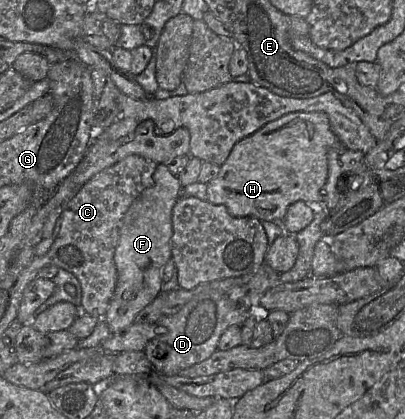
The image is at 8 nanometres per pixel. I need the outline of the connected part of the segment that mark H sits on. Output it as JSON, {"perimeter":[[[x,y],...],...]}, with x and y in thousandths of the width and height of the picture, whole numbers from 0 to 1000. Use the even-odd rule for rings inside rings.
{"perimeter":[[[726,267],[657,296],[640,313],[590,339],[541,418],[511,439],[511,480],[553,489],[575,518],[630,518],[642,527],[694,532],[711,494],[748,480],[763,489],[795,484],[793,451],[810,420],[807,365],[822,351],[849,351],[820,315],[812,282],[798,267]]]}

